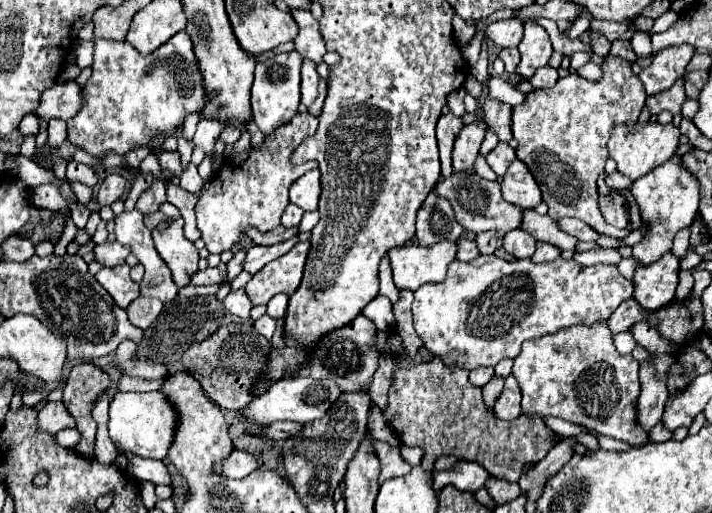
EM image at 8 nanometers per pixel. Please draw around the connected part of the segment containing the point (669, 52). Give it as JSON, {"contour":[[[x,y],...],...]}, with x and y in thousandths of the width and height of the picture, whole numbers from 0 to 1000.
{"contour":[[[949,88],[924,99],[916,111],[916,123],[904,131],[896,146],[907,185],[921,185],[927,177],[935,177],[944,158],[955,154],[975,103],[978,99],[969,88]]]}

